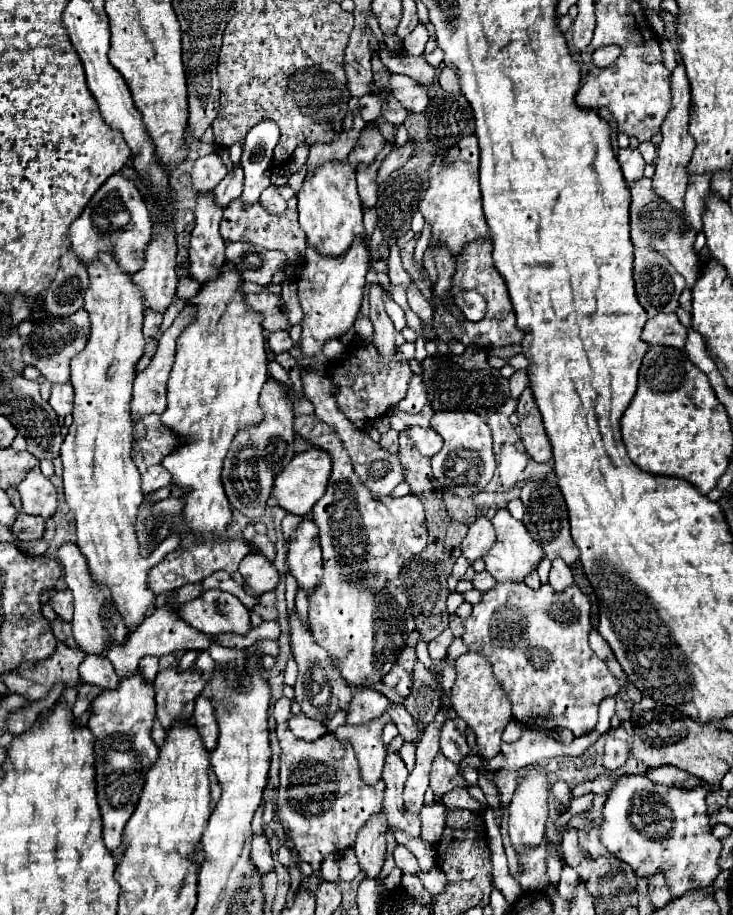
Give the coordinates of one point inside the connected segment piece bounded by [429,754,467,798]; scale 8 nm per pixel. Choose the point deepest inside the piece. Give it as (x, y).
(445, 775)

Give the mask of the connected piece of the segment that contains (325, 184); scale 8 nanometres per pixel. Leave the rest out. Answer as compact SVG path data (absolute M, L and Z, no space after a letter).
M331 160L315 168L315 172L309 178L305 178L301 190L297 192L297 198L299 198L297 206L299 224L307 234L307 244L317 252L329 256L341 256L343 252L347 252L347 248L357 236L365 234L355 170L351 170L351 166L347 166L345 162Z

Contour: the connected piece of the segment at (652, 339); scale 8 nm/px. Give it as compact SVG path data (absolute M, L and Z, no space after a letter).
M657 314L647 320L643 328L643 340L649 346L671 346L683 350L687 340L687 328L679 322L675 314Z

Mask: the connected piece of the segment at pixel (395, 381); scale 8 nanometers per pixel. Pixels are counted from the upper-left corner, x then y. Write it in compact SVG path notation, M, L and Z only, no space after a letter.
M373 342L349 344L337 362L327 364L327 374L335 386L335 400L339 402L339 410L343 410L343 414L347 414L347 418L351 418L351 422L355 422L355 426L359 426L363 432L367 432L367 426L371 426L373 420L387 414L387 410L405 398L409 380L413 376L407 360L393 358L389 364L383 362Z

